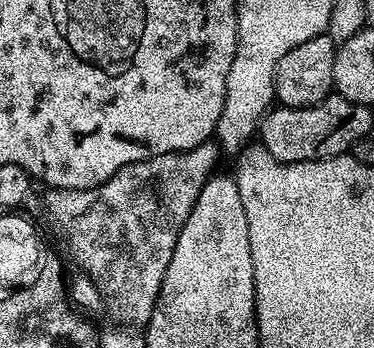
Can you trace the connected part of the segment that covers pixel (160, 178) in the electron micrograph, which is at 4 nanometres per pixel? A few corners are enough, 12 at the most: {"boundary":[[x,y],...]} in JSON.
{"boundary":[[216,141],[48,191],[125,328],[151,320]]}

